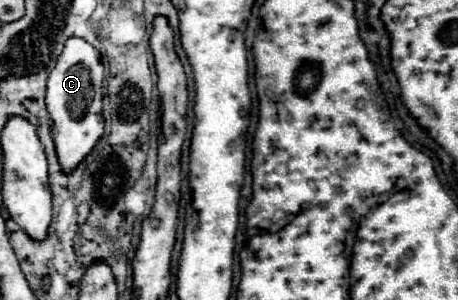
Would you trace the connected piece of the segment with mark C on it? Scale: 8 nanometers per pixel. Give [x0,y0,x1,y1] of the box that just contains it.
[47,37,105,171]

